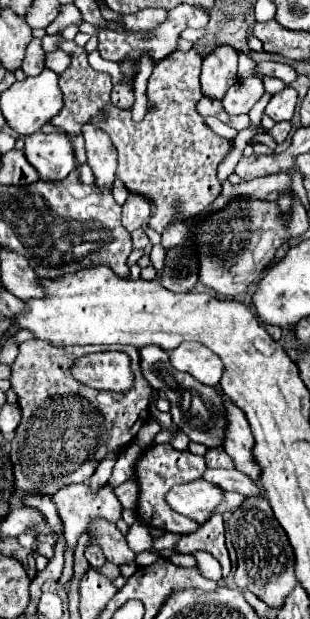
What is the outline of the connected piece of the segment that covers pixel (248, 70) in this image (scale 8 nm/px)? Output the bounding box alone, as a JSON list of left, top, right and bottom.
[238,52,256,78]

